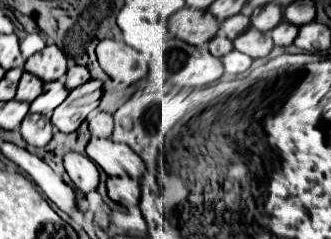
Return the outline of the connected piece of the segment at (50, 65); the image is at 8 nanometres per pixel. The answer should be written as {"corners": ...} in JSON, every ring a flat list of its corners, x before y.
{"corners":[[47,43,43,51,27,59,25,71,33,73,41,81,57,81,67,71,67,59,63,57,63,51,55,43]]}

